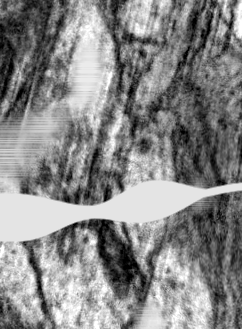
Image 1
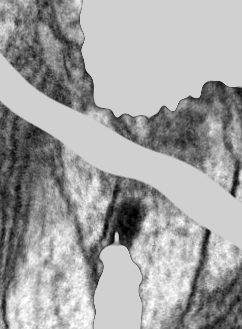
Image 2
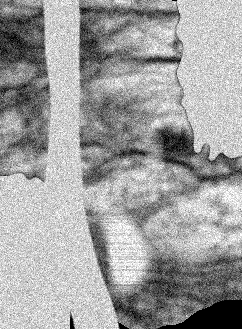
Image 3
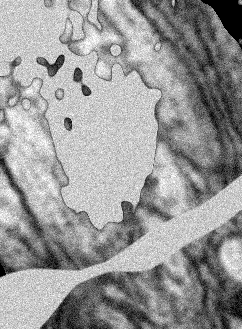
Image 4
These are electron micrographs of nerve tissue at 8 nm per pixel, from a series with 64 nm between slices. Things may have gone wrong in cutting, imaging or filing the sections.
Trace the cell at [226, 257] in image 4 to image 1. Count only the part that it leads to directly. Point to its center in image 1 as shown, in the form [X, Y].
[143, 13]

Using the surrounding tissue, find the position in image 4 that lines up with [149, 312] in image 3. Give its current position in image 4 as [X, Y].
[234, 62]

